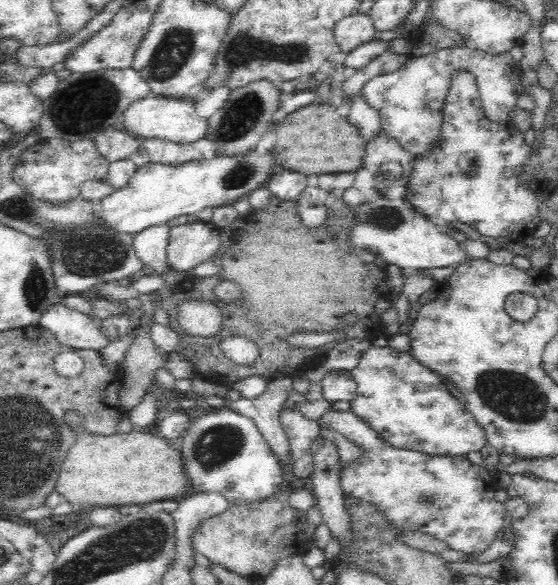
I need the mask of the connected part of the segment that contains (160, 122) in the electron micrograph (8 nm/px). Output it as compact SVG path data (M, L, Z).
M150 95L131 102L121 115L121 129L137 140L159 139L177 145L189 145L204 138L207 123L207 119L197 115L193 102L185 103L181 99Z

